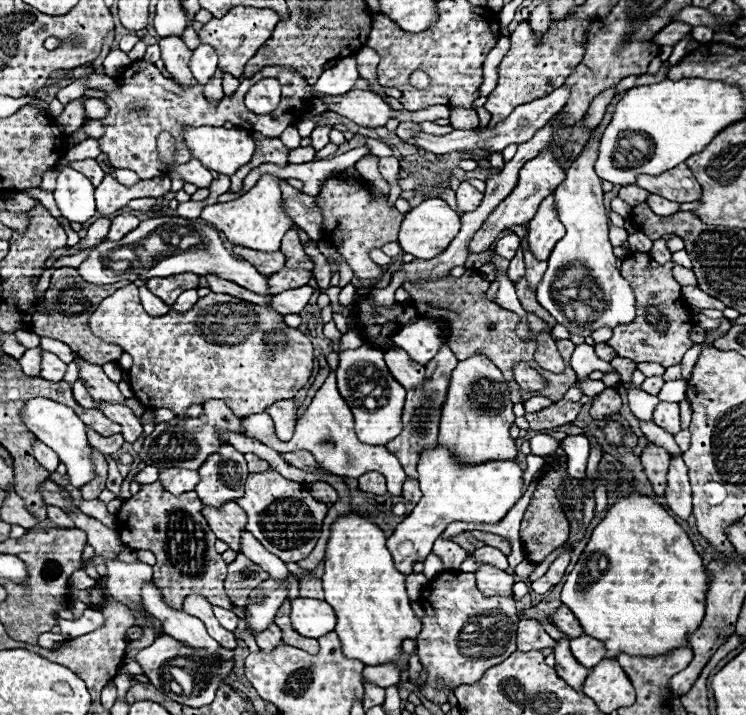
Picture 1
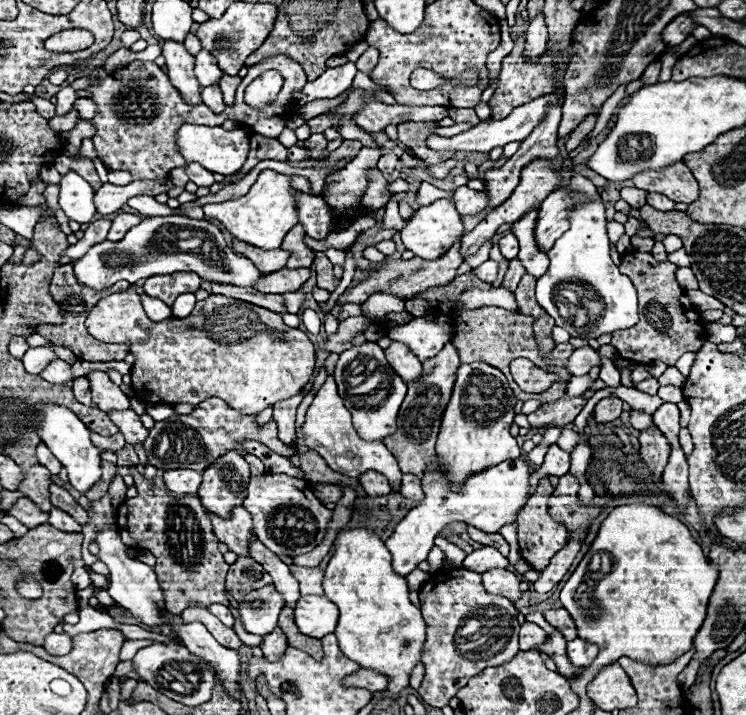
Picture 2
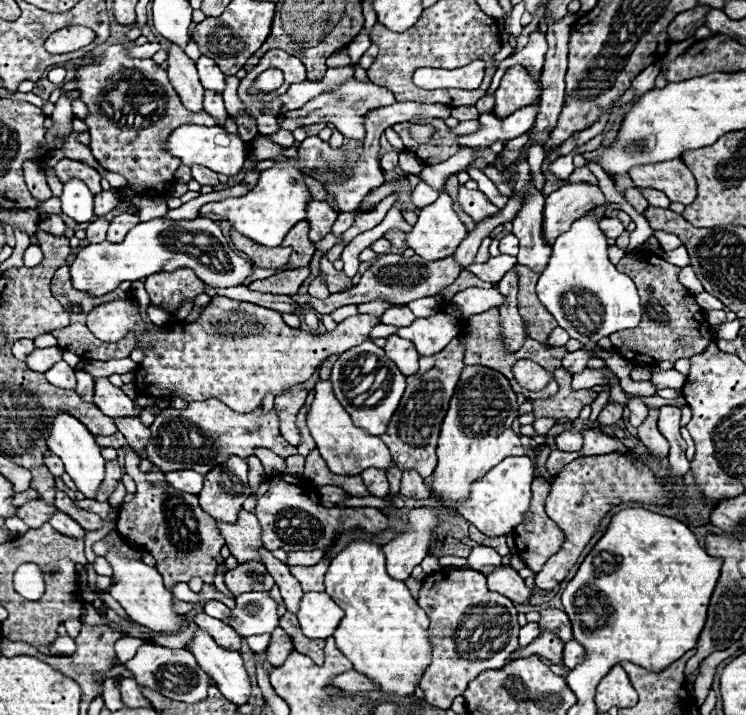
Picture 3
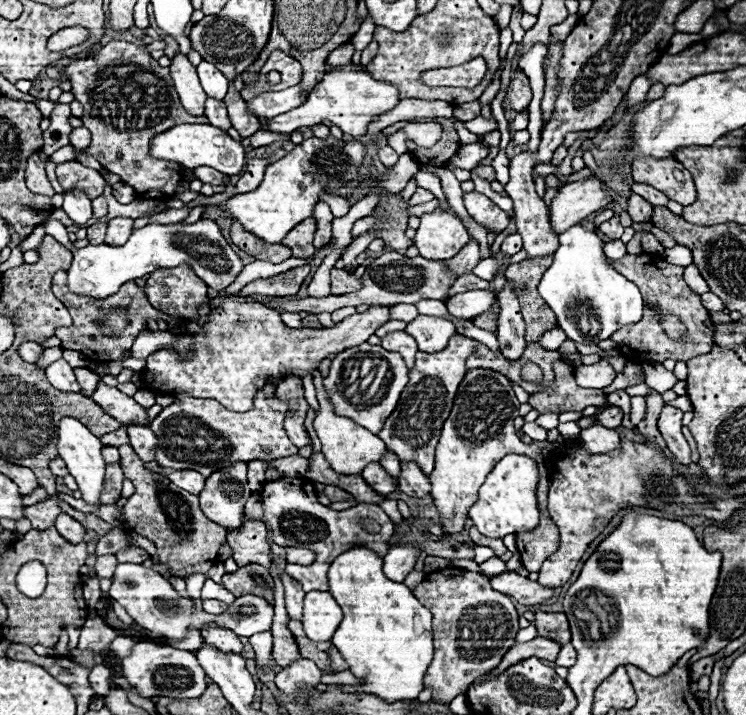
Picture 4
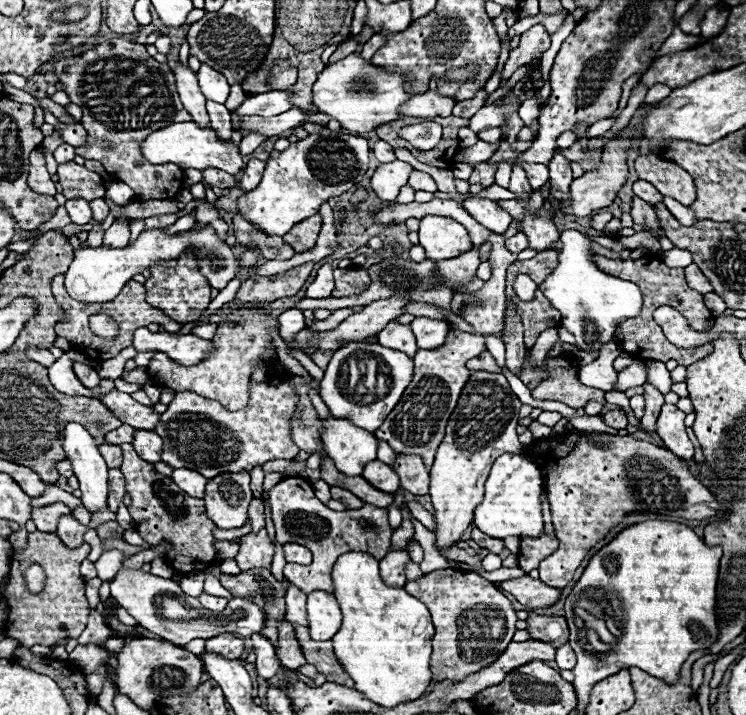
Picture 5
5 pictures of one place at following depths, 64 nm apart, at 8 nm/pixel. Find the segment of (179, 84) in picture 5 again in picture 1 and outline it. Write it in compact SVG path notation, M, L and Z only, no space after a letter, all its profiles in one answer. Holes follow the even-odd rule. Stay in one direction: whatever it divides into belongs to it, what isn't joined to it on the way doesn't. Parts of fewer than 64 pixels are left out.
M166 36L158 40L158 46L162 50L162 60L166 64L166 70L172 74L172 78L182 86L196 84L188 68L192 50L184 44L184 40L180 36Z

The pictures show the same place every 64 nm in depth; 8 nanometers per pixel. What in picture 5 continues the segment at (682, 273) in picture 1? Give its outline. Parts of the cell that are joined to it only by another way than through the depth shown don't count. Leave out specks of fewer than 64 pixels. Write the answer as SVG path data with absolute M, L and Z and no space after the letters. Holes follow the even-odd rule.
M690 264L690 266L686 268L686 282L688 282L688 286L690 286L692 290L696 290L696 292L700 292L700 294L712 292L712 284L708 282L708 278L700 272L700 268L698 268L696 264Z

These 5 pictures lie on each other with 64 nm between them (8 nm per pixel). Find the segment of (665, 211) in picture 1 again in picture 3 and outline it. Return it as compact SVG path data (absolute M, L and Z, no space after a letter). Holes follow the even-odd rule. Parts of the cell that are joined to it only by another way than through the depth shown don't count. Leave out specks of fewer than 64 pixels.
M640 188L644 198L650 202L650 206L656 206L656 208L668 208L670 206L670 200L658 192L658 190L652 190L652 188Z

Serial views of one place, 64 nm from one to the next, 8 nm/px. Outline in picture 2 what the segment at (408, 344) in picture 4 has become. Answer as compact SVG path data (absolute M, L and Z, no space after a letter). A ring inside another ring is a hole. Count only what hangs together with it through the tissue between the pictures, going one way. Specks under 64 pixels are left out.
M392 340L392 344L384 352L386 360L392 364L394 372L402 376L404 382L412 382L422 376L422 362L404 344Z

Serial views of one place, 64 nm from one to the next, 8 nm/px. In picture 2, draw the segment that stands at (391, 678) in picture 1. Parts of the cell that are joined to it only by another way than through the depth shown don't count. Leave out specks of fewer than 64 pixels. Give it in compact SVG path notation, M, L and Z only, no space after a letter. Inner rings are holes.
M358 670L356 676L350 676L344 680L344 684L348 686L358 686L358 688L366 688L370 692L378 692L378 690L386 690L388 686L388 678L384 674L378 674L378 672L372 672L372 670Z

